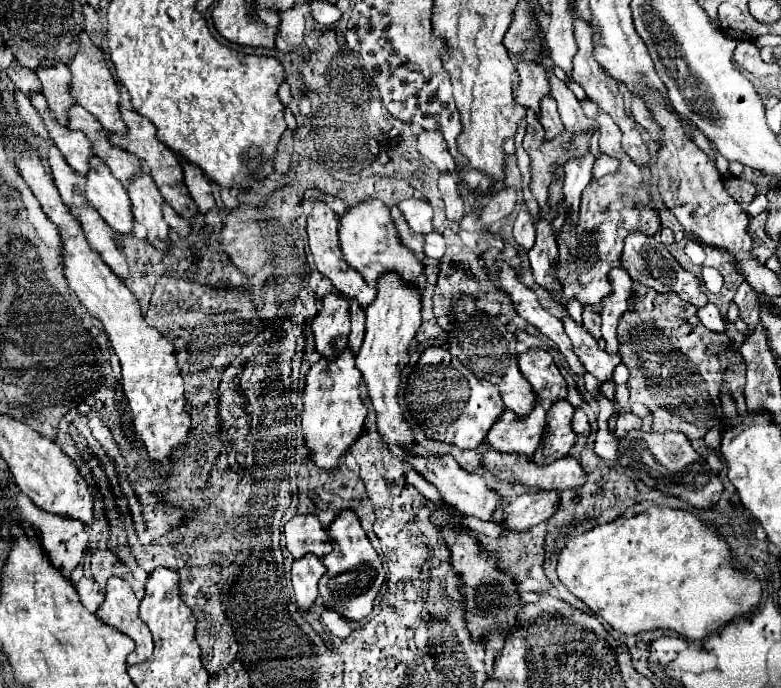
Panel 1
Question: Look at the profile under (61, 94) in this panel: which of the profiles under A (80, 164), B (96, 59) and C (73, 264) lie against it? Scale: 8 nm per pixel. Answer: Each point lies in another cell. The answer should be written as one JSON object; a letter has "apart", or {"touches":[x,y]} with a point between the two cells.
{"A":{"touches":[51,110]},"B":{"touches":[70,82]},"C":"apart"}

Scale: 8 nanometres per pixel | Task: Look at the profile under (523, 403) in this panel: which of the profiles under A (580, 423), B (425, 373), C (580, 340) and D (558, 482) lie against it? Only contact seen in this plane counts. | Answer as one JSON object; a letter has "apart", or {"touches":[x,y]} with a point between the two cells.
{"A":"apart","B":{"touches":[477,375]},"C":"apart","D":"apart"}

